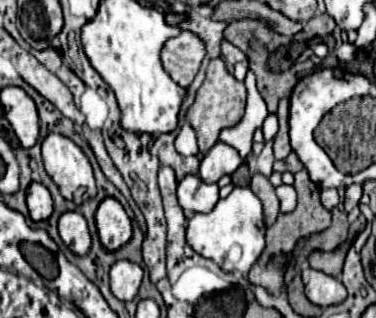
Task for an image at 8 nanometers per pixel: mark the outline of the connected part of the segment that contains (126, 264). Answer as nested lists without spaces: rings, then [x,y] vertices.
[[[116,261],[110,269],[110,289],[120,301],[132,301],[142,283],[142,269],[132,261]]]

